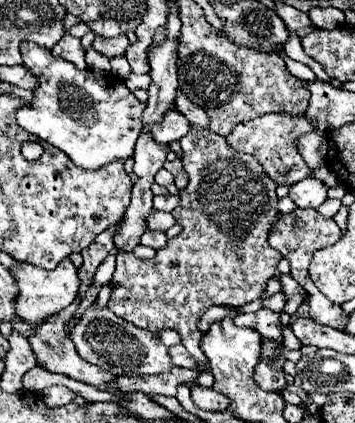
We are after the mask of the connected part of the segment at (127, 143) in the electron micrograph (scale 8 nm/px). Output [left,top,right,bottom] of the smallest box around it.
[16,42,144,170]

